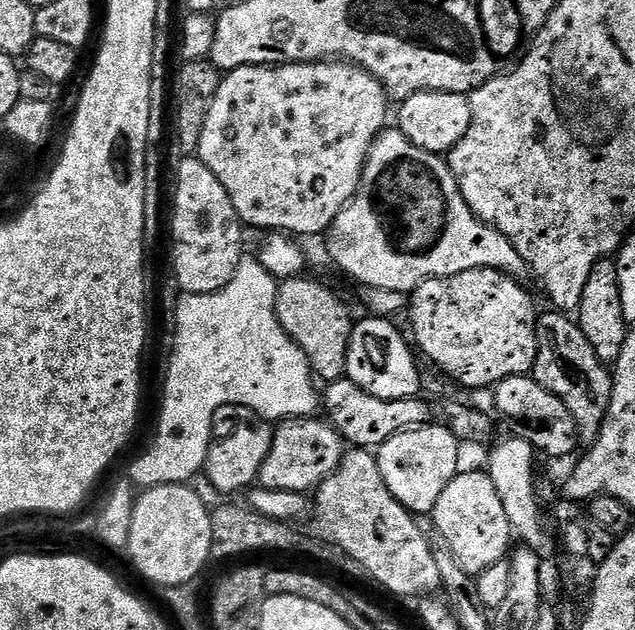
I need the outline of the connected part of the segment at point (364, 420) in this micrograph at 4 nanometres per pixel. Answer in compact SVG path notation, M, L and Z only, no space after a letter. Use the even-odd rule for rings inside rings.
M347 378L331 381L325 388L328 389L323 389L322 392L322 408L325 413L328 411L327 423L331 424L352 448L379 449L381 444L394 438L394 434L405 432L407 428L420 428L430 420L428 404L424 398L374 398L374 394L366 394L366 390L362 390Z

